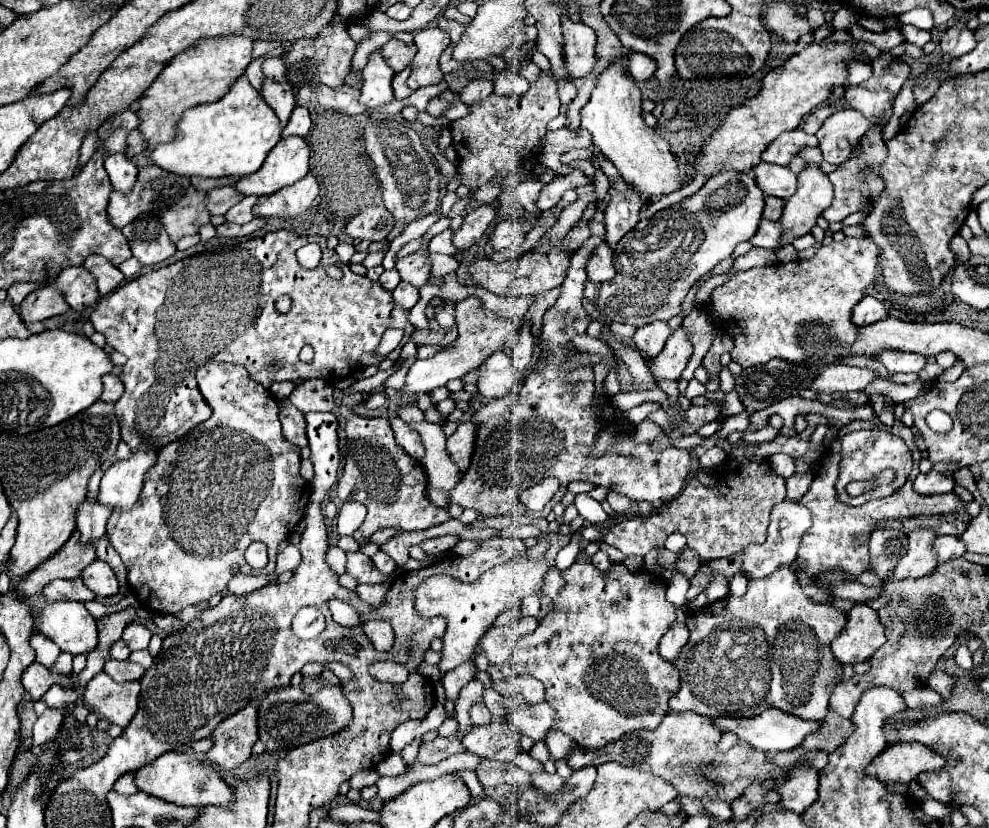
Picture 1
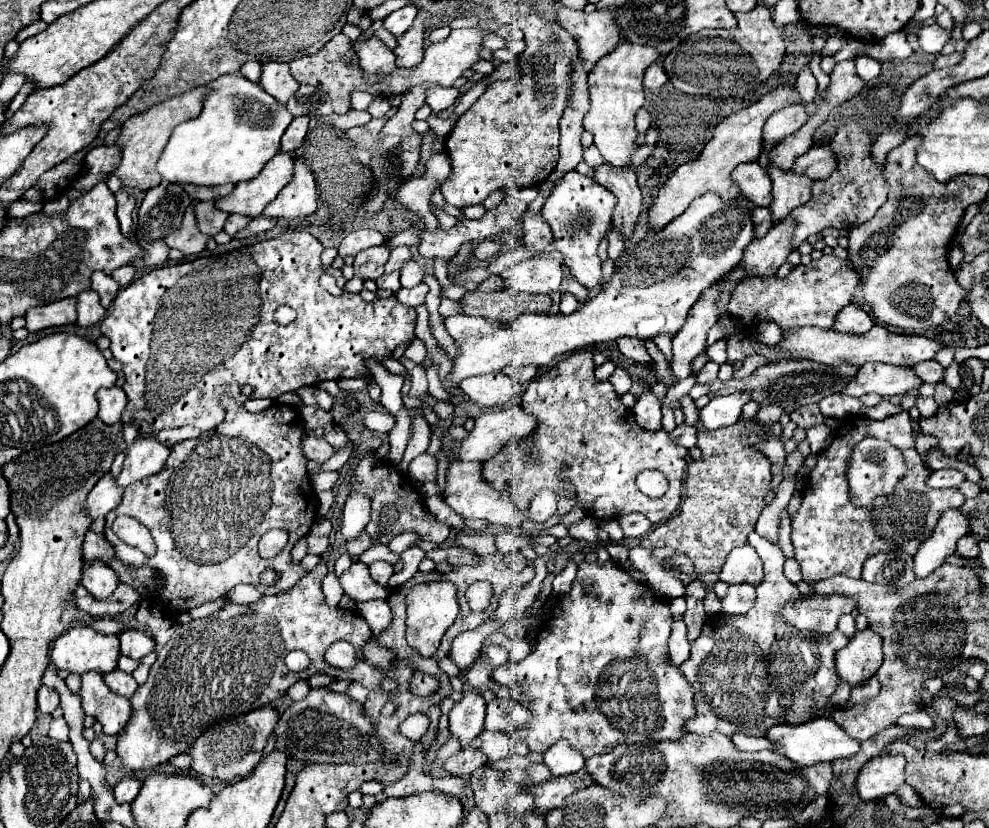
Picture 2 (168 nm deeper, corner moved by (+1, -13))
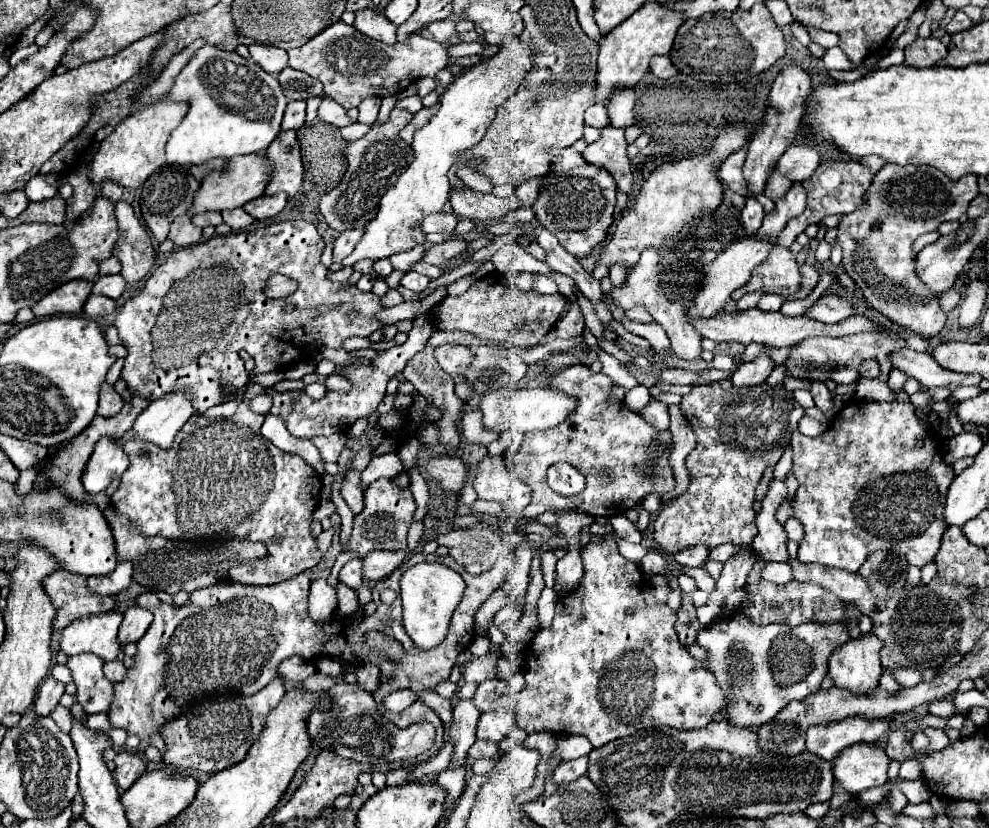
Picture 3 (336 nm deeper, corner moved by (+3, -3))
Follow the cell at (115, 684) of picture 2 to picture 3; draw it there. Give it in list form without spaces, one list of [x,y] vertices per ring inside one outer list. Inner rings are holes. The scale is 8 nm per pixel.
[[[112,660],[112,662],[106,662],[104,664],[104,676],[110,680],[110,682],[122,682],[126,678],[126,666],[120,662],[120,660]]]

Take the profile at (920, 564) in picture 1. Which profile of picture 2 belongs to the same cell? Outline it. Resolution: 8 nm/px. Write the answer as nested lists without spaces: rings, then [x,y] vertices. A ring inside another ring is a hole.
[[[950,508],[942,514],[934,534],[926,542],[922,542],[918,554],[914,556],[916,578],[926,578],[944,562],[946,556],[954,554],[958,538],[968,534],[966,532],[966,528],[970,528],[968,519],[969,515],[958,508]]]

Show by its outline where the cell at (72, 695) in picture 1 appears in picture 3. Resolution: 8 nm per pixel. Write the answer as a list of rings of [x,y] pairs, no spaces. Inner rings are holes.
[[[104,713],[88,715],[86,722],[88,727],[94,730],[107,732],[111,729],[108,715]]]

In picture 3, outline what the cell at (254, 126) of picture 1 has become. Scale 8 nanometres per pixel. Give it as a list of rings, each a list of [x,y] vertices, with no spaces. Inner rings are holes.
[[[202,46],[196,50],[194,58],[186,64],[186,68],[176,76],[176,82],[172,90],[166,94],[172,100],[188,100],[190,110],[180,122],[176,130],[172,130],[170,140],[166,144],[166,162],[178,164],[178,166],[194,166],[204,164],[212,158],[232,158],[238,154],[254,154],[264,152],[270,142],[280,132],[280,122],[284,116],[284,110],[288,106],[288,100],[284,98],[284,92],[278,84],[278,80],[260,66],[252,58],[242,58],[236,52],[224,52],[224,50],[212,50],[212,46]]]

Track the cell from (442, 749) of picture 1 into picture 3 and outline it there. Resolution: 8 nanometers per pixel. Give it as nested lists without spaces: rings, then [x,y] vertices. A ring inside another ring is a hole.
[[[476,740],[470,750],[468,750],[468,758],[476,760],[476,758],[492,758],[498,756],[498,744],[490,742],[490,740]]]

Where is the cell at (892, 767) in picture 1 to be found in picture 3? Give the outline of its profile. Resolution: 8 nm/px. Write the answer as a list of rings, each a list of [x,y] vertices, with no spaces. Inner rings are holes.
[[[856,744],[842,750],[834,760],[834,778],[850,794],[858,794],[866,788],[884,786],[890,758],[886,752],[872,744]]]

